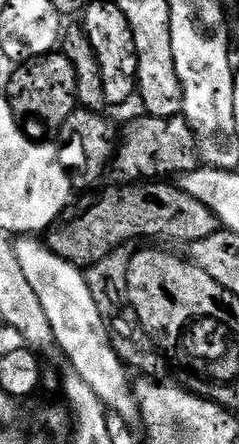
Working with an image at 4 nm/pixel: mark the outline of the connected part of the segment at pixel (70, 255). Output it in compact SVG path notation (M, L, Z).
M128 180L123 184L124 186L108 186L96 199L88 198L85 202L80 202L76 206L76 211L73 214L65 213L63 216L57 217L46 230L46 245L52 249L52 251L58 256L62 256L66 261L74 263L75 266L81 268L87 268L92 265L93 262L102 260L102 256L106 256L114 248L123 246L125 244L131 243L133 240L131 238L148 238L144 240L156 240L152 238L165 238L168 242L181 242L181 244L187 244L193 242L194 240L202 240L202 236L210 236L210 232L214 232L218 229L218 221L214 211L211 211L206 204L202 204L202 201L196 200L194 196L190 193L183 191L180 186L173 184L168 180Z

